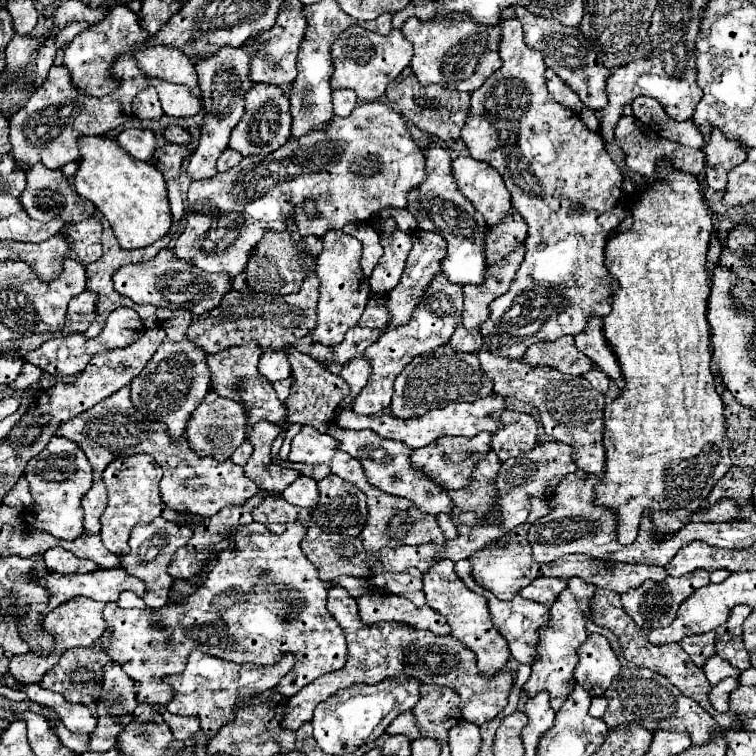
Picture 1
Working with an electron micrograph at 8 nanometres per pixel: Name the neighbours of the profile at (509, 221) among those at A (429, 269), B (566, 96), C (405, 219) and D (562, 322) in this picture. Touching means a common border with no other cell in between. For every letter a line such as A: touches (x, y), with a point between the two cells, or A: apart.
A: apart
B: apart
C: apart
D: touches (525, 221)

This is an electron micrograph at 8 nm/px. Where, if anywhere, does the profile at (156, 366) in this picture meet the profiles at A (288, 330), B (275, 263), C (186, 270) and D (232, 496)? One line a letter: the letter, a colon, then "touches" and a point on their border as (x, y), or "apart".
A: touches (190, 341)
B: apart
C: touches (177, 309)
D: touches (151, 420)

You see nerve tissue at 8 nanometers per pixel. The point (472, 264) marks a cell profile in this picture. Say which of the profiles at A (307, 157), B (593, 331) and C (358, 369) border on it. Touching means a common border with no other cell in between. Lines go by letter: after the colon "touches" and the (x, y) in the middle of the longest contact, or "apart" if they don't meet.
A: touches (423, 179)
B: apart
C: apart

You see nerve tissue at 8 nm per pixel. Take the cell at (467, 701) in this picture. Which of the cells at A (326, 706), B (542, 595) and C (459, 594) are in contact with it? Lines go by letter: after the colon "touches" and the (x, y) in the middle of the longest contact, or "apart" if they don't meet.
A: touches (349, 687)
B: apart
C: touches (476, 658)

